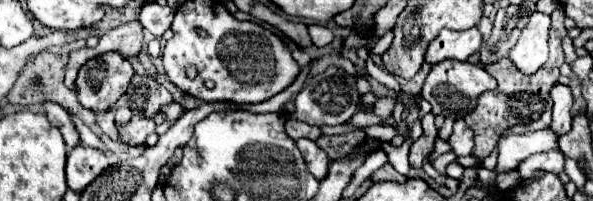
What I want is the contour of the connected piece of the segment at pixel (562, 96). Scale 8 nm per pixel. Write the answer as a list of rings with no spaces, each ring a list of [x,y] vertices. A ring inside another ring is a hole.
[[[555,84],[555,88],[551,88],[551,100],[553,100],[551,128],[555,128],[555,132],[559,134],[565,134],[571,130],[571,108],[575,102],[571,88],[565,84]]]

